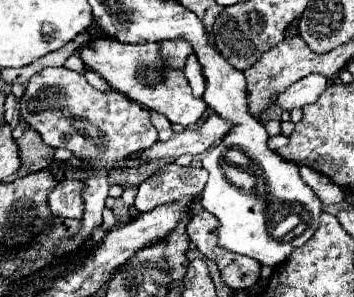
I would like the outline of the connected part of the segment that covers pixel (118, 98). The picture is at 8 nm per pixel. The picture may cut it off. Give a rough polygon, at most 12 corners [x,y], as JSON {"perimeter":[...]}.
{"perimeter":[[84,75],[30,77],[20,115],[46,145],[102,159],[84,181],[82,231],[102,225],[108,175],[158,131],[148,109]]}

